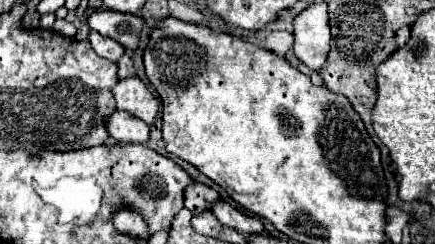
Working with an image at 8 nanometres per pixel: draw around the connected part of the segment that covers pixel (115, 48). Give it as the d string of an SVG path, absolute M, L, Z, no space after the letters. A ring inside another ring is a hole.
M90 32L88 40L90 40L92 48L96 50L96 54L110 60L110 62L118 62L122 58L122 54L124 54L124 48L118 42L114 42L114 40L98 34L98 32Z

